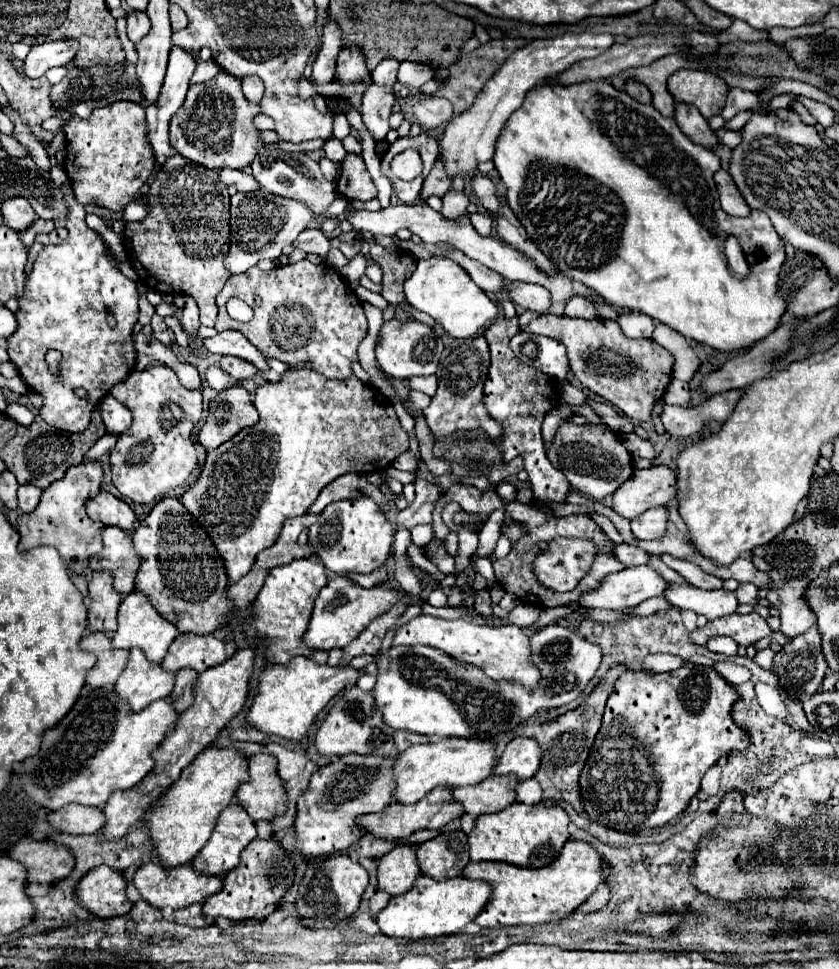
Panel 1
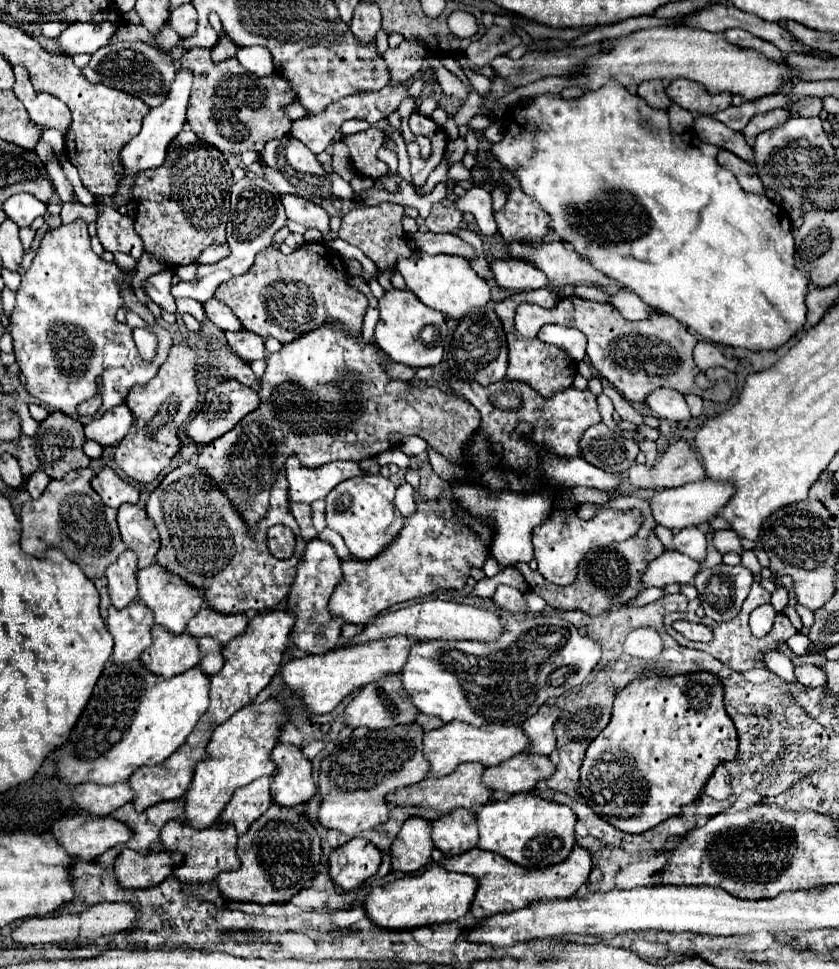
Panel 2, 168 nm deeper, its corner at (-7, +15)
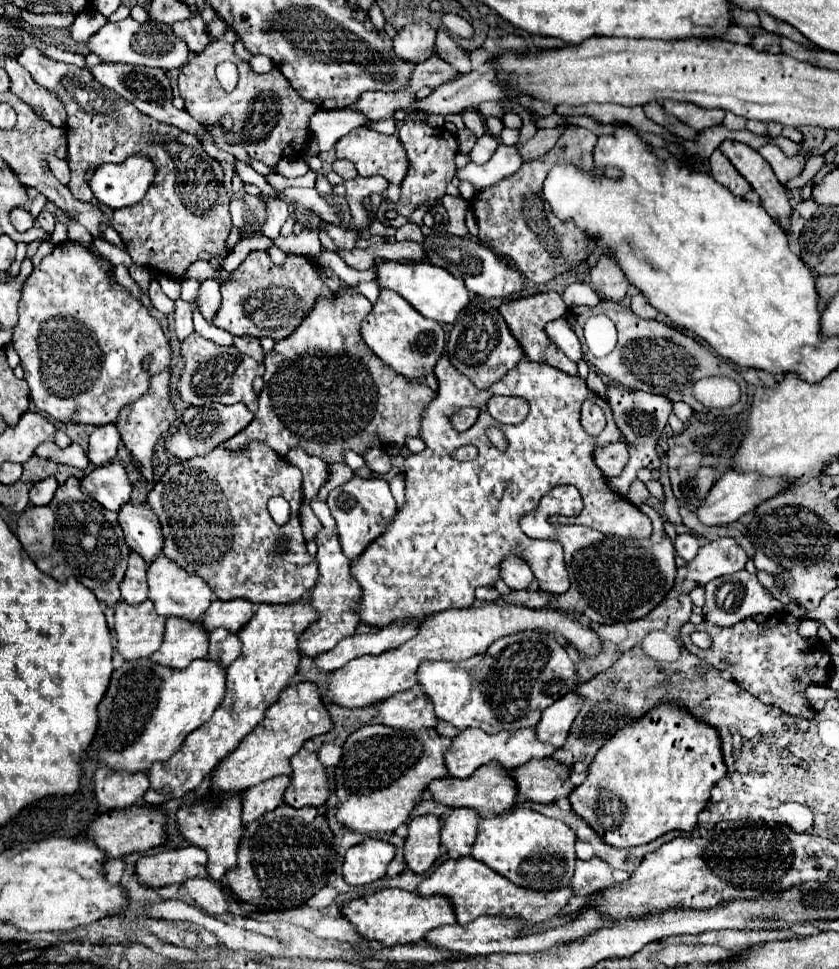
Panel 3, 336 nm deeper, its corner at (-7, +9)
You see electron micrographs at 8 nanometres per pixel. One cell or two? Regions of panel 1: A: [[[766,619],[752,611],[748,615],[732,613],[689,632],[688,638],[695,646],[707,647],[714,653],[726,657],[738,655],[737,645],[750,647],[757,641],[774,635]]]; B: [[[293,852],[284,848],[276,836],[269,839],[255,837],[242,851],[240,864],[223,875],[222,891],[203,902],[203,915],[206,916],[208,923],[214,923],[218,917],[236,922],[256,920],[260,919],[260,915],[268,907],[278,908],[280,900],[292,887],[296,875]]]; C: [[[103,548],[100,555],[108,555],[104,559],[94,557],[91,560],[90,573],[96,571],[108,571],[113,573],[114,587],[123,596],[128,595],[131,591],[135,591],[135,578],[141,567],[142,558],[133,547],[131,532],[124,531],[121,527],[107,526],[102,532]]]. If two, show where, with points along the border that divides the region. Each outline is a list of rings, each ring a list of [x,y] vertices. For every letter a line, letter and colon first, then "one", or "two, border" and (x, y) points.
A: two, border (737, 644), (729, 636), (718, 635), (713, 636), (707, 642), (707, 646)
B: one
C: one

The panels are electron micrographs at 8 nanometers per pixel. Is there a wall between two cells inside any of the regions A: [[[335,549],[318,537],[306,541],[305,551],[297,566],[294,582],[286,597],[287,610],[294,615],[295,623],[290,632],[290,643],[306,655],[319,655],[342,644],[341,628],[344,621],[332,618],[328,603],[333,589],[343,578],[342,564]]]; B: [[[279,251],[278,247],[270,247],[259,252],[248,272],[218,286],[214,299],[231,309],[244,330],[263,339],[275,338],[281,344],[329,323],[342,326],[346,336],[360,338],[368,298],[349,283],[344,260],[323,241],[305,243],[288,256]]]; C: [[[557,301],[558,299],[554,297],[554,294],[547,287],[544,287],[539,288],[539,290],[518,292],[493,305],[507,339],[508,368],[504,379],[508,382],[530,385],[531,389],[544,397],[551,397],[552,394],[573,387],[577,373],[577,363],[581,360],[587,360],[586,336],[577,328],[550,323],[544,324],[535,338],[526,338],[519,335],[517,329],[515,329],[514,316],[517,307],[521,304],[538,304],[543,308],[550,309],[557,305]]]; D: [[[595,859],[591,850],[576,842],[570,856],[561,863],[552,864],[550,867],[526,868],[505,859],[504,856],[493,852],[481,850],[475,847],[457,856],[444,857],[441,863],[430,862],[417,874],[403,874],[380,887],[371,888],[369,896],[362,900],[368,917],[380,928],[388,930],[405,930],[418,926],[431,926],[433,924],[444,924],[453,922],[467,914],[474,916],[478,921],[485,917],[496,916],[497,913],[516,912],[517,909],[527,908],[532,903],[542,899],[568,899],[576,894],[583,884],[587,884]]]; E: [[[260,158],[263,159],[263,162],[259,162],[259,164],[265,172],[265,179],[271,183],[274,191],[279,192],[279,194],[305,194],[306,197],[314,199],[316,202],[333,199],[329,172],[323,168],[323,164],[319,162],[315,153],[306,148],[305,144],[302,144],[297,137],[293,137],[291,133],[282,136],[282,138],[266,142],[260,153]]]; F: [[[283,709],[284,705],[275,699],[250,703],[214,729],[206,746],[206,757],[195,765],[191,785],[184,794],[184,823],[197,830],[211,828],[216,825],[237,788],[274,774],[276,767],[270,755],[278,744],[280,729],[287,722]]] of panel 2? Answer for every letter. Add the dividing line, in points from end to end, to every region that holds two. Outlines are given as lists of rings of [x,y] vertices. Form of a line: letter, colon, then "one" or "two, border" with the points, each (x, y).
A: one
B: one
C: two, border (535, 337), (555, 345), (576, 363)
D: two, border (439, 864), (451, 871), (469, 874), (477, 882), (472, 902), (469, 905), (470, 913)
E: two, border (263, 163), (267, 163), (276, 169), (295, 188), (298, 194)
F: one

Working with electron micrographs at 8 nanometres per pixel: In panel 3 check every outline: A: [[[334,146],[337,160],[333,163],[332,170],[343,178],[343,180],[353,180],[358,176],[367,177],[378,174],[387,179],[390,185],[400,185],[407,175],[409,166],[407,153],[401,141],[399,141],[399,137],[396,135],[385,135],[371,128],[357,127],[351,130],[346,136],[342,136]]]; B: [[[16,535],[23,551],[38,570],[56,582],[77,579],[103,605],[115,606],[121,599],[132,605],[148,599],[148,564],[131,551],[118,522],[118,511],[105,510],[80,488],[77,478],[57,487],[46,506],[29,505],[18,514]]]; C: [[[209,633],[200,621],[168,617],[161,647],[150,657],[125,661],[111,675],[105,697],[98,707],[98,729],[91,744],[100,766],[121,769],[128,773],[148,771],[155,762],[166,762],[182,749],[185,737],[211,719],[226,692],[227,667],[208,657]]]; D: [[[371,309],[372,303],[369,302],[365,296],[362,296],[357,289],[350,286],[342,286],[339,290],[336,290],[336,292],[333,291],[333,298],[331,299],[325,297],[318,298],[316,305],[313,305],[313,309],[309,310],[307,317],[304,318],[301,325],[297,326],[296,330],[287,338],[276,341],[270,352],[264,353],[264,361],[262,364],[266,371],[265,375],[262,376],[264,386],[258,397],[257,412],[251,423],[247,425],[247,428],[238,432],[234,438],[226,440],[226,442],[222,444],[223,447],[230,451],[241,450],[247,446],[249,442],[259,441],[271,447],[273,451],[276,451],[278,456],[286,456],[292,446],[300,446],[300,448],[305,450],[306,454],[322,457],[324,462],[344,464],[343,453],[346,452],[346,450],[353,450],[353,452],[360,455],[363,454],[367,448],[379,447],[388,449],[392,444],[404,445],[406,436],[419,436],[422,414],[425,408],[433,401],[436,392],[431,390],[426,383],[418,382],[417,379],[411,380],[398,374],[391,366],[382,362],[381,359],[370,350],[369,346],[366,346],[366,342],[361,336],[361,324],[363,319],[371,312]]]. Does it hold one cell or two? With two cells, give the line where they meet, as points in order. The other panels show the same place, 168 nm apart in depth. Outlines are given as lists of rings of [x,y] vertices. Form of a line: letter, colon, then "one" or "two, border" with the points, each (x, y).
A: two, border (337, 159), (348, 159), (358, 175)
B: two, border (132, 551), (127, 558), (126, 569), (119, 585), (119, 593), (122, 598)
C: two, border (150, 656), (154, 661), (172, 668), (181, 668), (193, 659), (207, 657)
D: one

